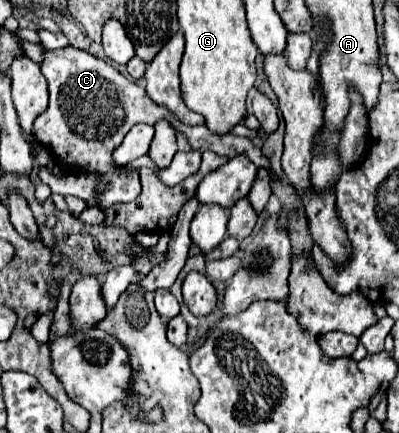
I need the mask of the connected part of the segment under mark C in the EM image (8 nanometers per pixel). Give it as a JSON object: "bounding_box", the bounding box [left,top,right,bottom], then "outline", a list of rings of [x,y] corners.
{"bounding_box":[34,45,270,209],"outline":[[[72,45],[62,49],[46,49],[42,47],[42,73],[48,79],[50,103],[46,113],[38,115],[34,121],[34,137],[54,155],[56,165],[68,167],[72,171],[90,171],[102,175],[102,183],[98,185],[100,191],[100,209],[106,209],[114,203],[128,203],[134,201],[140,193],[138,173],[126,173],[124,167],[118,167],[112,161],[114,147],[122,141],[122,137],[130,131],[136,123],[154,125],[158,119],[168,119],[172,127],[182,131],[194,149],[210,149],[218,155],[234,157],[238,153],[246,153],[256,167],[270,167],[268,159],[262,155],[258,147],[252,145],[248,137],[234,137],[234,135],[216,135],[208,131],[206,125],[188,127],[180,123],[166,107],[154,105],[146,91],[136,85],[134,81],[126,79],[120,71],[116,71],[110,63],[74,49]]]}

